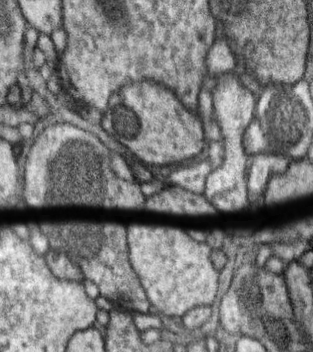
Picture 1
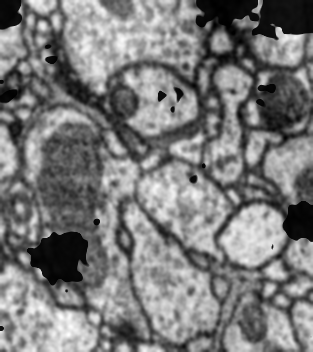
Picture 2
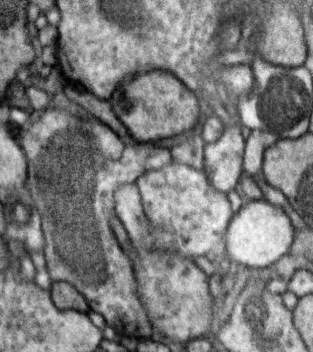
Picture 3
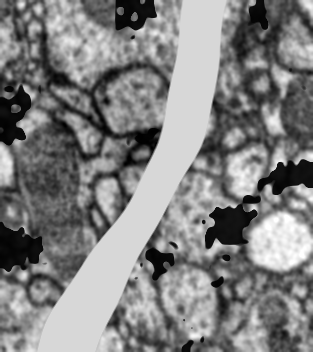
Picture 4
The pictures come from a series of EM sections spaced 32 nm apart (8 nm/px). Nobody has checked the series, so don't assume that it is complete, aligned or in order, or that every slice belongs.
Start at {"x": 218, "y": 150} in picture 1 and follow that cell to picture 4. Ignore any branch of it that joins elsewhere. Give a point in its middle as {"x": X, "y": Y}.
{"x": 234, "y": 138}

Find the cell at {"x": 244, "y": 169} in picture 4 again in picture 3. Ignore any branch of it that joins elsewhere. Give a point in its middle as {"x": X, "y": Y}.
{"x": 224, "y": 161}

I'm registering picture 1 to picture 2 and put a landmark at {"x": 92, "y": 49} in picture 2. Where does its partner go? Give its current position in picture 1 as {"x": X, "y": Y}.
{"x": 94, "y": 67}

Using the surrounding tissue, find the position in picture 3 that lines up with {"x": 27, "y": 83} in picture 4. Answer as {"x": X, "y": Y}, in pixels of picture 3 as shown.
{"x": 41, "y": 88}

